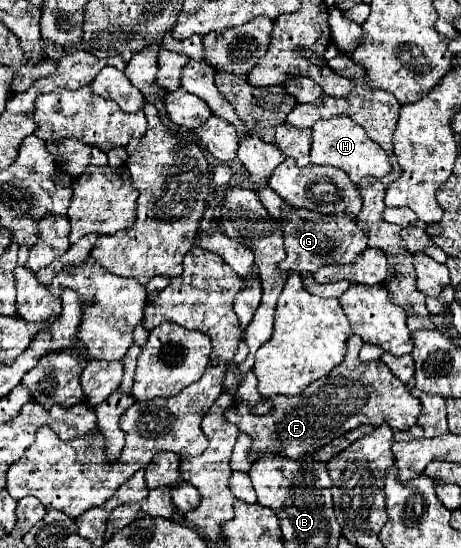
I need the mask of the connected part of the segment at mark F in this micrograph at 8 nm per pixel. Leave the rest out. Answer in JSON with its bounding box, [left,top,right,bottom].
[225,335,421,459]

